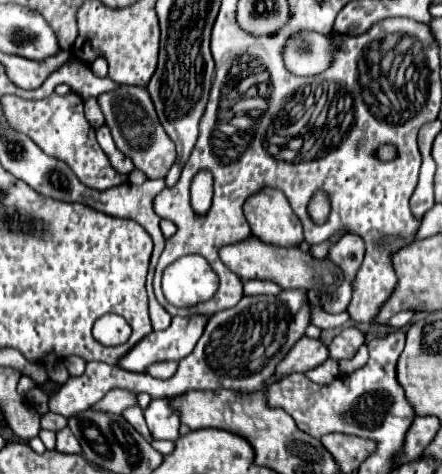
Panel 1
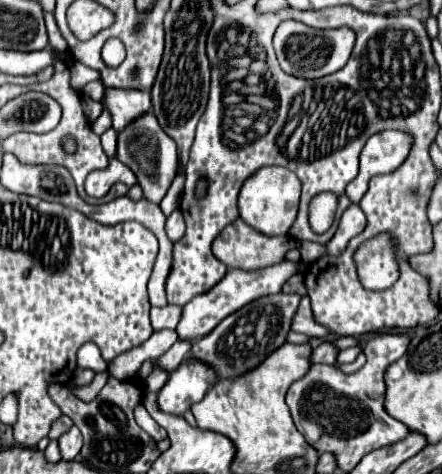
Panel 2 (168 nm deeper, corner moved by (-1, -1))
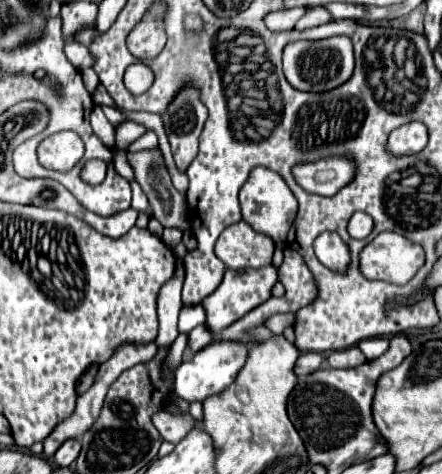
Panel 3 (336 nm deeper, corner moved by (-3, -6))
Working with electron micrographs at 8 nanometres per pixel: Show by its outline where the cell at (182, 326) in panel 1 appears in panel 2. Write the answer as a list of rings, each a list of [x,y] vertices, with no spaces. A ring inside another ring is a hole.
[[[282,261],[280,265],[272,265],[268,269],[260,269],[256,273],[244,273],[240,269],[228,269],[224,281],[220,281],[220,285],[216,285],[216,289],[212,289],[212,293],[204,293],[204,297],[194,297],[190,303],[186,303],[182,307],[182,315],[178,321],[178,339],[180,341],[196,341],[204,335],[208,335],[224,317],[228,317],[230,313],[234,313],[236,309],[244,307],[246,303],[270,295],[270,293],[280,293],[282,285],[298,271],[306,271],[308,263],[304,261]]]

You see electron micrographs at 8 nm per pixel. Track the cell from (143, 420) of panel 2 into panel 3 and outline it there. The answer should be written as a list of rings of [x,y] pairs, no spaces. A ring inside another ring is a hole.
[[[162,410],[162,412],[158,412],[154,416],[154,426],[158,428],[158,432],[162,434],[162,438],[166,442],[178,444],[196,426],[196,420],[188,412],[184,412],[184,414],[170,414],[170,412]]]

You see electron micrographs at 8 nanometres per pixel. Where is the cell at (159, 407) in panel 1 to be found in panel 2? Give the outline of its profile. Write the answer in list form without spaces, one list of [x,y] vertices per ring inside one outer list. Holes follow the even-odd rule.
[[[184,361],[176,373],[168,375],[166,385],[160,389],[156,405],[162,413],[182,417],[194,403],[204,399],[204,393],[216,383],[212,369],[202,367],[200,361]]]

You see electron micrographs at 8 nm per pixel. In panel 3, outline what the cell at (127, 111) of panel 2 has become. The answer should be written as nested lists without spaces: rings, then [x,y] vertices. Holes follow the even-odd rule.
[[[148,130],[142,138],[138,138],[138,140],[130,146],[132,152],[138,152],[138,150],[156,150],[156,148],[158,148],[158,138],[156,138],[156,134],[154,134],[152,130]]]

